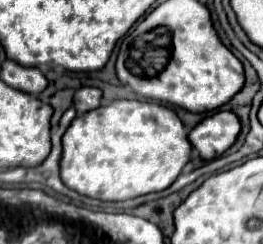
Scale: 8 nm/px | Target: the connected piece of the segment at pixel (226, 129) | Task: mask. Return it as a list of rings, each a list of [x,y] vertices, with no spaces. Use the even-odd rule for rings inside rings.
[[[219,111],[205,117],[191,133],[191,145],[201,153],[203,159],[215,159],[223,155],[241,131],[241,121],[233,111]]]

